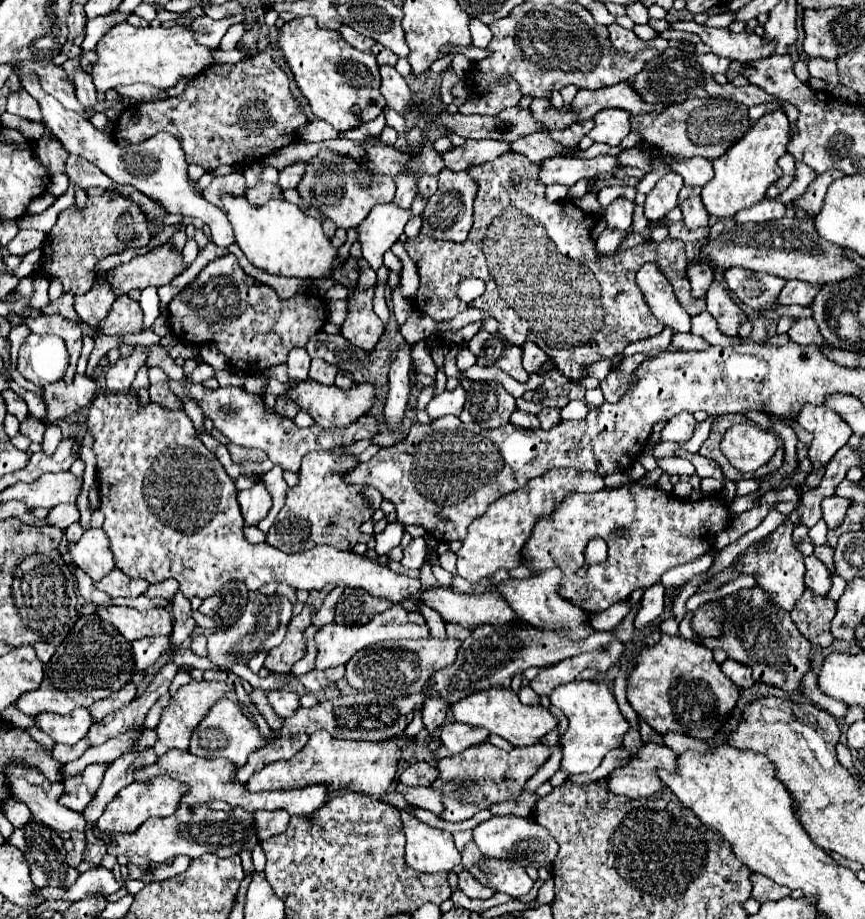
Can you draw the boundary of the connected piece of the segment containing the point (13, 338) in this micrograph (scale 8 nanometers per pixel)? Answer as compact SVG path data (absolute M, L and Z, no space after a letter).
M25 324L21 326L17 326L16 328L12 328L10 330L8 339L11 343L10 360L13 364L17 364L20 346L22 345L22 343L25 341L25 339L30 333L31 331Z

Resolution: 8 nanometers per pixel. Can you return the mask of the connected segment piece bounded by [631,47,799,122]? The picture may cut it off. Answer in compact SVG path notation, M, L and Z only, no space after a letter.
M667 47L661 55L657 55L655 59L651 59L641 73L637 73L637 77L631 81L631 87L639 93L639 97L645 103L663 103L663 105L673 105L673 103L683 103L691 97L733 97L737 103L745 105L745 107L753 107L753 105L761 105L761 103L778 102L783 107L790 122L794 122L799 114L798 109L791 103L781 101L769 95L767 91L759 89L757 85L745 85L745 87L735 87L735 85L719 85L709 73L705 73L701 69L701 65L695 59L695 53L683 51L683 49L673 49Z

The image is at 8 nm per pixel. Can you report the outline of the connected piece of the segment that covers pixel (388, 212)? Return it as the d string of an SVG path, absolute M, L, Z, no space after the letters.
M393 203L375 205L367 219L357 225L359 243L363 247L363 257L377 271L383 265L383 255L401 237L405 223L411 219L409 209L401 209Z

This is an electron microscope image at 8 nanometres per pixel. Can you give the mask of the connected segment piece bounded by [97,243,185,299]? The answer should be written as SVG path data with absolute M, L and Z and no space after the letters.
M165 243L145 255L133 257L129 263L117 265L115 269L99 271L97 281L107 281L119 299L123 295L129 295L133 289L145 289L149 285L161 287L183 269L183 255L177 253L171 243Z

